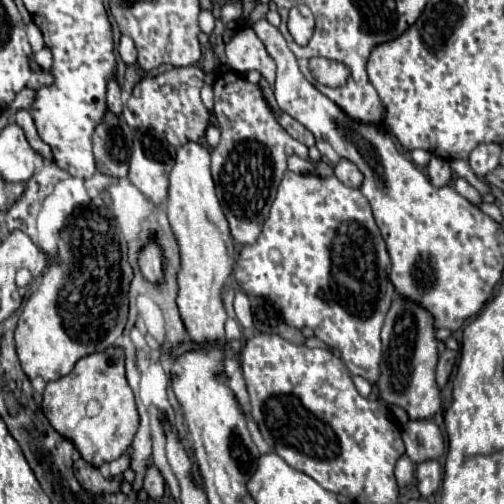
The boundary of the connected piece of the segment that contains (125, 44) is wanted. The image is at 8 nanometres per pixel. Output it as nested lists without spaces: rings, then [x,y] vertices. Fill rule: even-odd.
[[[121,36],[119,40],[119,46],[117,46],[117,52],[121,56],[121,60],[125,64],[133,64],[135,58],[137,58],[137,52],[135,52],[135,46],[133,46],[133,40],[127,38],[127,36]]]

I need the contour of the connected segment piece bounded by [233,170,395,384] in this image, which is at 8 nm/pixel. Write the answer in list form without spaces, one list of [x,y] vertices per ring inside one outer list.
[[[285,172],[277,198],[263,224],[263,232],[253,246],[243,246],[239,262],[233,270],[235,280],[247,296],[265,296],[280,310],[289,326],[309,326],[327,346],[337,346],[351,374],[367,378],[371,384],[379,378],[381,360],[381,326],[395,296],[389,282],[389,254],[379,228],[373,220],[367,198],[357,190],[339,182],[335,176],[321,178],[313,174]]]

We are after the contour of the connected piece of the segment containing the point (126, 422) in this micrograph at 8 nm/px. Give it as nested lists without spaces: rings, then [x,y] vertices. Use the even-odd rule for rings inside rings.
[[[107,348],[105,352],[85,356],[75,364],[71,374],[47,382],[41,408],[49,424],[79,450],[85,462],[99,468],[123,456],[139,426],[133,392],[125,380],[123,350]]]

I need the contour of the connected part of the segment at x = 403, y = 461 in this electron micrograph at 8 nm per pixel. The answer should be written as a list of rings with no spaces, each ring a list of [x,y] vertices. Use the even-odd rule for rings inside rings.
[[[401,456],[397,466],[395,466],[395,478],[399,486],[407,486],[413,480],[413,472],[415,472],[415,464],[409,462],[407,456]]]

